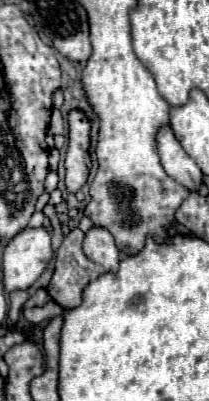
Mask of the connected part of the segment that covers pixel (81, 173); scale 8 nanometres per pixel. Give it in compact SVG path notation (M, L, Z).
M79 108L71 110L67 114L69 122L69 148L65 156L65 184L69 192L77 192L79 188L85 186L87 176L89 176L89 146L91 146L91 122L87 114Z

